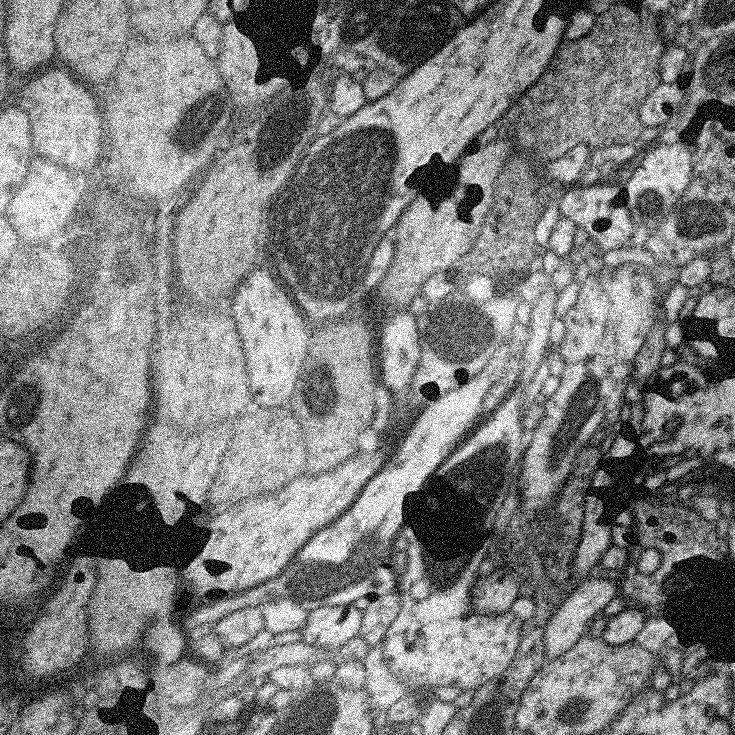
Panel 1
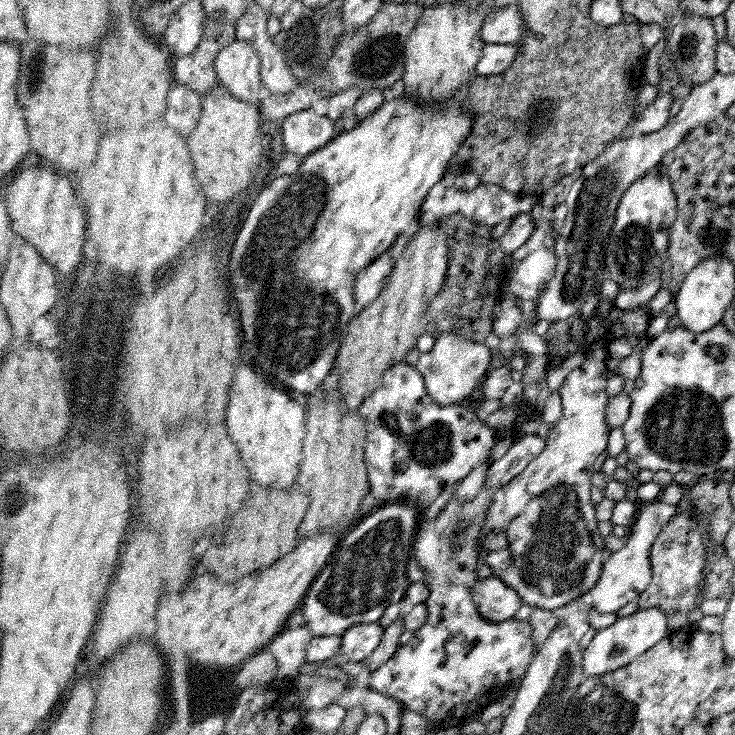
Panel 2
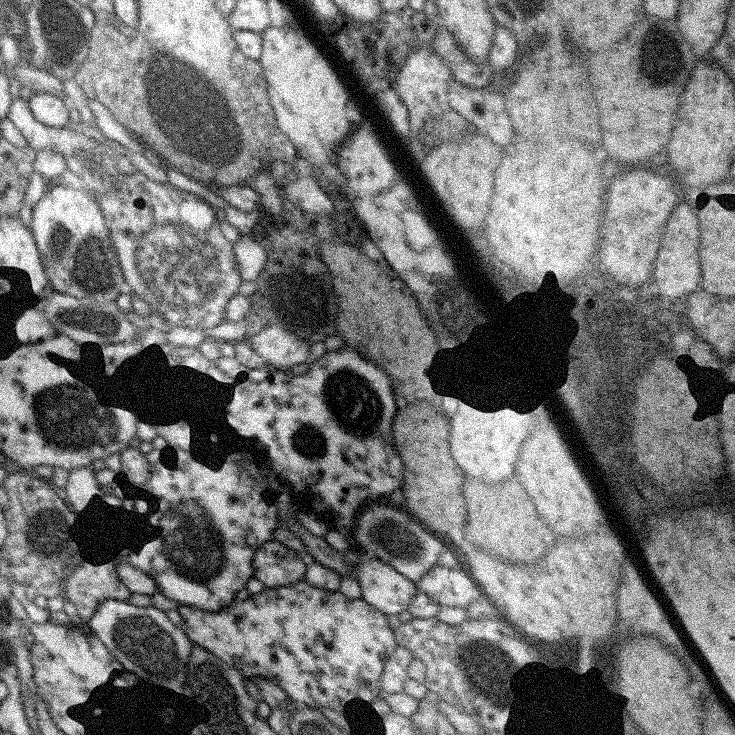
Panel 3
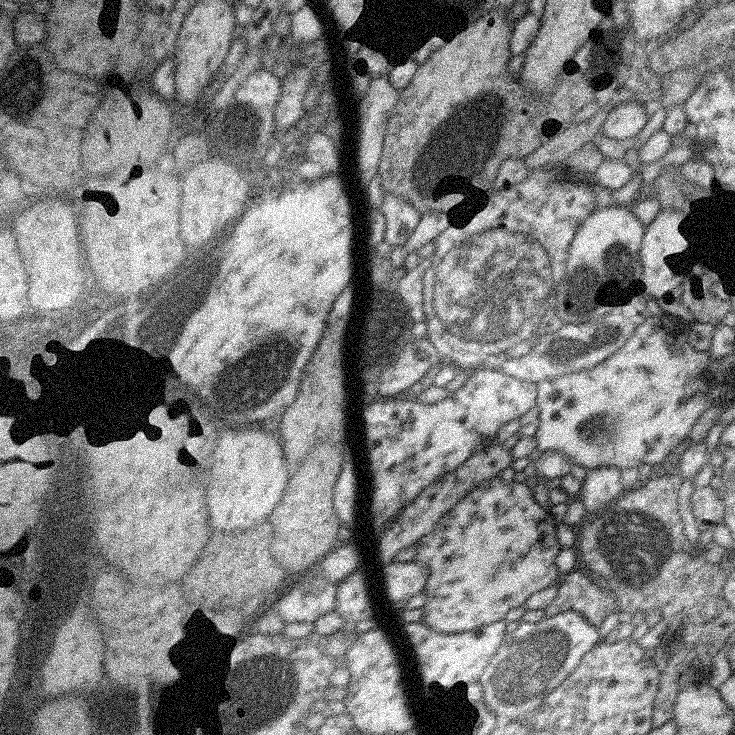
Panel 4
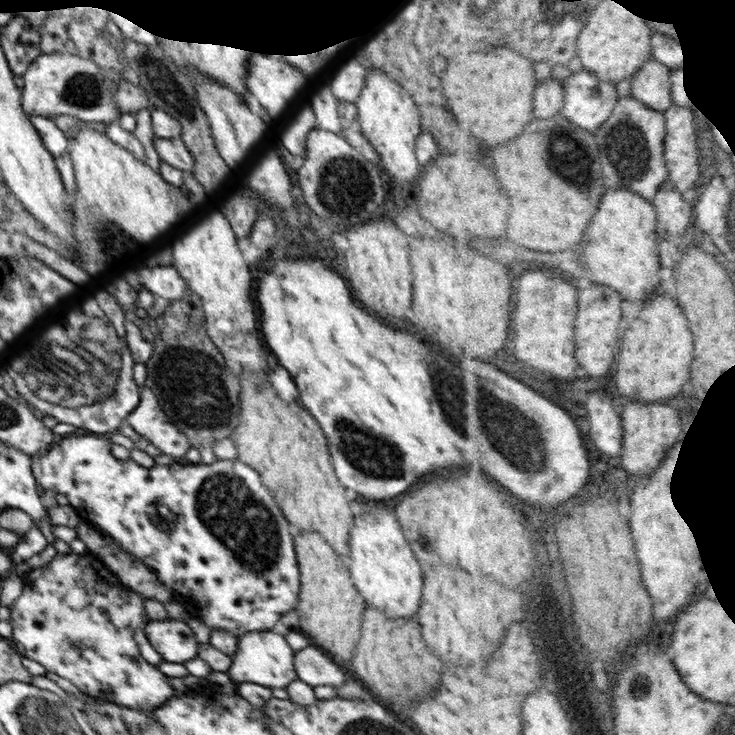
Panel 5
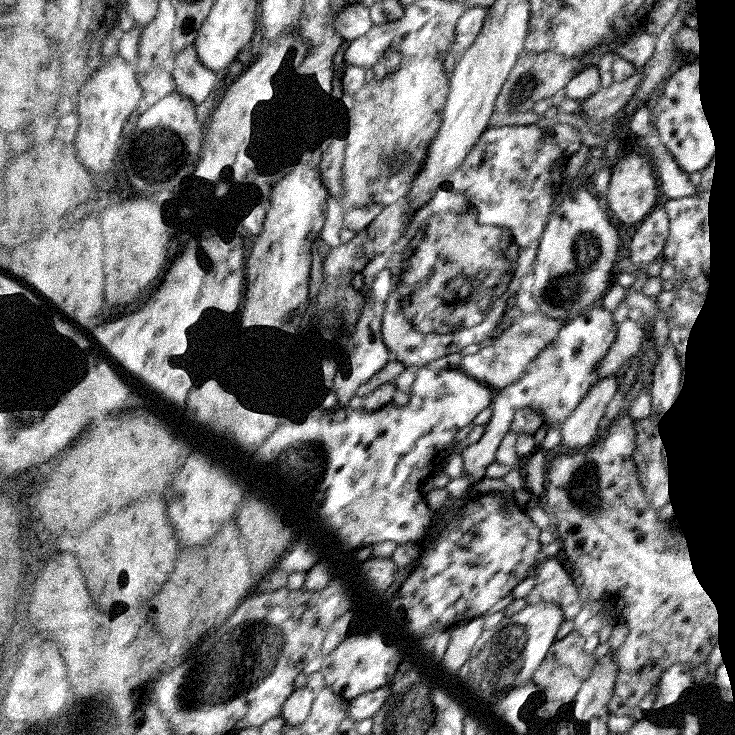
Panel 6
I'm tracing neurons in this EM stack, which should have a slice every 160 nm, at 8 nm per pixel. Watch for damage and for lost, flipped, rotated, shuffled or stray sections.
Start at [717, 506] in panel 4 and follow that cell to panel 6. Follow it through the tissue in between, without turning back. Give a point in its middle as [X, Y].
[649, 471]

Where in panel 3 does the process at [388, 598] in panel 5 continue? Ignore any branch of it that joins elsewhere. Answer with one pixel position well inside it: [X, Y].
[492, 422]

